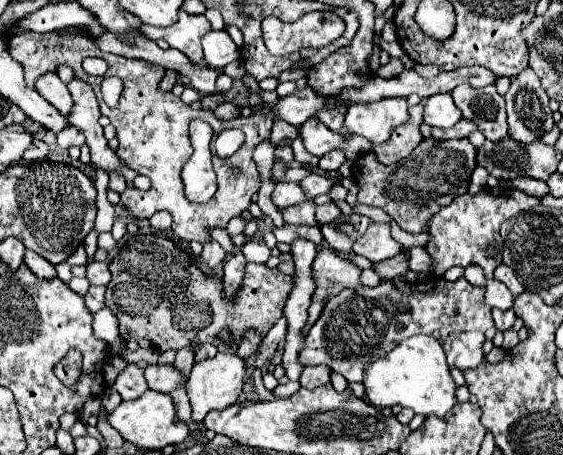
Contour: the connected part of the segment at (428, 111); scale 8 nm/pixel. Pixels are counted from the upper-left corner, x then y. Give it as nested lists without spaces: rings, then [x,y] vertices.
[[[438,93],[426,99],[424,121],[432,127],[450,129],[454,123],[462,119],[462,111],[454,105],[450,93]]]

